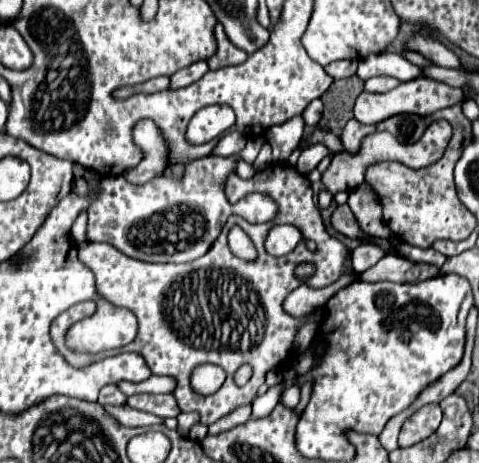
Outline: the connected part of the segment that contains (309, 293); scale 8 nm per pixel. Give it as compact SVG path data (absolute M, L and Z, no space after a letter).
M347 261L347 265L349 265L347 273L345 273L339 281L335 281L333 285L329 285L329 287L313 289L313 287L301 285L301 287L297 287L295 291L291 291L291 293L287 295L287 299L283 301L285 313L289 313L289 315L293 315L293 317L297 317L297 319L305 319L311 311L315 311L317 307L323 307L339 289L347 287L347 285L355 279L355 273L353 273L353 269L351 269L351 261Z

